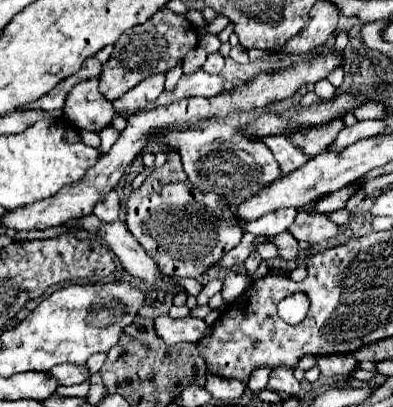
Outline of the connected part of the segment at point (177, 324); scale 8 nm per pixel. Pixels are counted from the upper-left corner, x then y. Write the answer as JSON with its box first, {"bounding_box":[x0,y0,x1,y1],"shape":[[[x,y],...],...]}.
{"bounding_box":[155,316,209,346],"shape":[[[193,316],[155,318],[155,334],[169,346],[179,344],[179,342],[197,342],[207,328],[209,326],[201,318],[193,318]]]}

